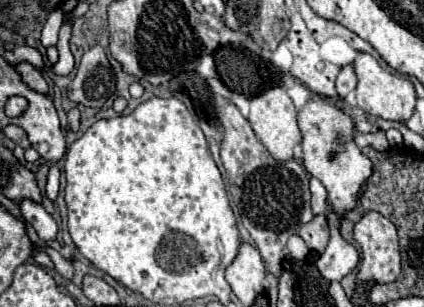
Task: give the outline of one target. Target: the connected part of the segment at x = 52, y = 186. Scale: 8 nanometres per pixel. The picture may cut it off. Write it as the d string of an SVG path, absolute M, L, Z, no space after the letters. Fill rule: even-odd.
M51 166L49 176L47 176L47 190L45 190L45 194L47 194L49 200L55 200L57 198L57 192L59 192L59 176L61 176L59 168L57 166Z

